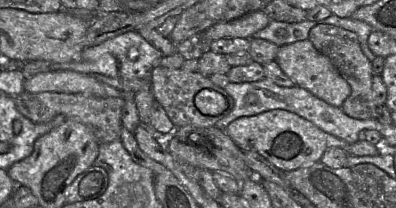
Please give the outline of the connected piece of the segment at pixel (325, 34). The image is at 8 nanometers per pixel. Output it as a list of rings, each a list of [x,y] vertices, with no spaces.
[[[318,24],[311,28],[309,40],[320,53],[331,60],[351,87],[351,93],[342,105],[344,113],[360,120],[376,119],[377,105],[372,89],[372,61],[363,53],[357,34],[342,27]]]

